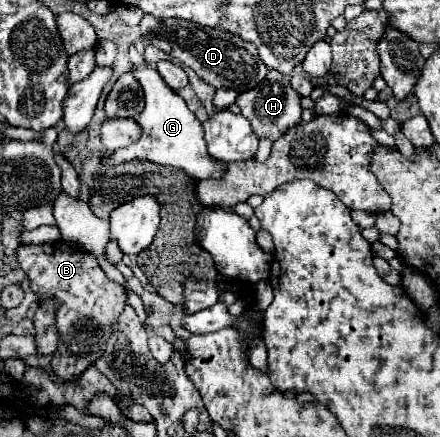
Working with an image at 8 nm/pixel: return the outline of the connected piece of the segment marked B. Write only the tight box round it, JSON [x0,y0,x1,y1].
[16,240,128,382]

